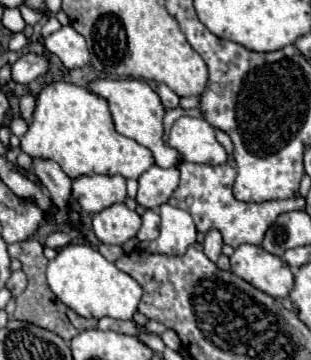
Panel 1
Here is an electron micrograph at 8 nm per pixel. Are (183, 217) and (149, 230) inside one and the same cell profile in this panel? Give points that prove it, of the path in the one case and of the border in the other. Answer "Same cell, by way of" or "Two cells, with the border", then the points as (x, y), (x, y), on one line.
Two cells, with the border (140, 241), (144, 241), (145, 243), (149, 244), (159, 237), (160, 213), (157, 210)

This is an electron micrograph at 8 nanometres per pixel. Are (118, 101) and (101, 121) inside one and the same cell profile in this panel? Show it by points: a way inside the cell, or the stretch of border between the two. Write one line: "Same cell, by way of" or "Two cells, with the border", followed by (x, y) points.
Two cells, with the border (87, 87), (89, 92), (107, 101), (115, 130), (119, 134), (132, 138), (141, 146), (148, 148), (153, 155), (154, 163)

